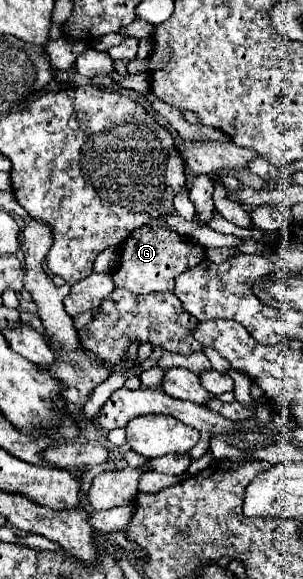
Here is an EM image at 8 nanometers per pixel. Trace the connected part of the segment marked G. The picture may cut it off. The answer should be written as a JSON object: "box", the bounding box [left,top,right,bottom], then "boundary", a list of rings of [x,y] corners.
{"box":[112,209,206,295],"boundary":[[[170,209],[164,217],[158,217],[154,223],[134,229],[124,239],[124,243],[120,245],[120,253],[122,253],[120,267],[112,275],[116,287],[128,289],[140,295],[156,293],[156,291],[174,291],[176,277],[184,273],[184,269],[192,269],[206,259],[206,247],[202,247],[198,241],[192,241],[164,225],[168,215],[176,215],[176,209]]]}

